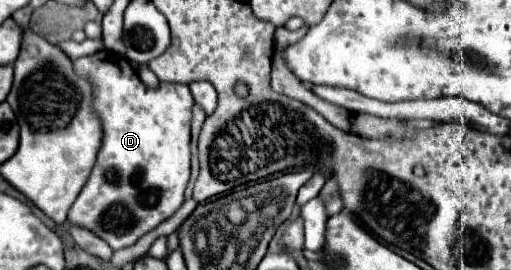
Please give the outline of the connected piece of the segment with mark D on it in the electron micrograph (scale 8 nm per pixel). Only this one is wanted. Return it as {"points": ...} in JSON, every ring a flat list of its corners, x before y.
{"points":[[101,49,95,55,87,55,75,61,75,73,91,81,91,105,93,113,103,125,103,145,97,153,95,169,81,189,79,197,67,213,67,225,83,227,117,251,131,247,141,235,155,229,161,221,171,217,183,203,183,191,191,173,191,107,193,97,183,83,159,83,157,89,147,87,139,75,133,71,127,57]]}

